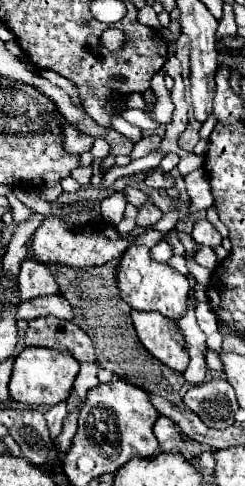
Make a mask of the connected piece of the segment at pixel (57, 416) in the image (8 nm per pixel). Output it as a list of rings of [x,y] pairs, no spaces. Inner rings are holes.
[[[60,402],[58,406],[52,406],[44,412],[44,418],[48,422],[48,428],[50,428],[50,436],[52,440],[58,438],[58,434],[62,432],[62,422],[64,422],[64,416],[68,414],[66,410],[66,402]]]

